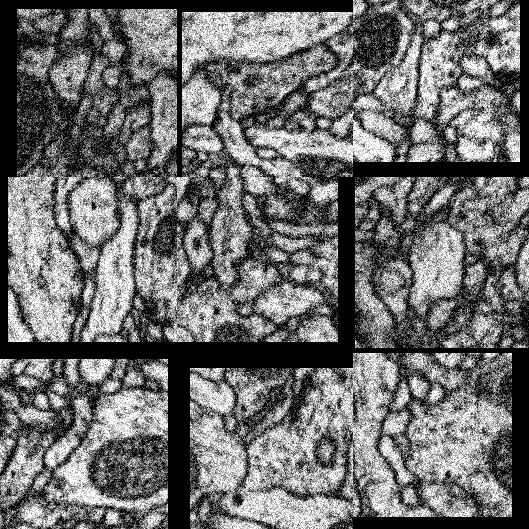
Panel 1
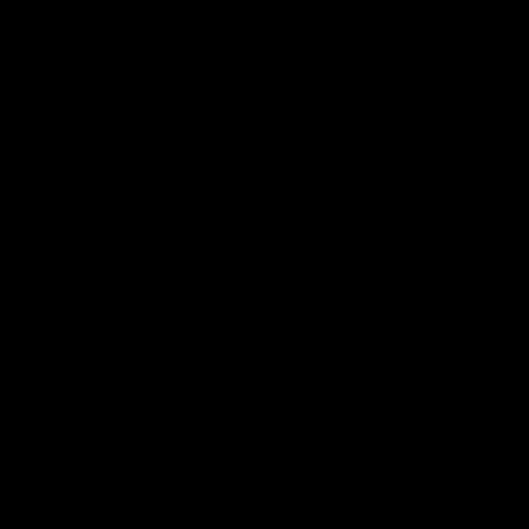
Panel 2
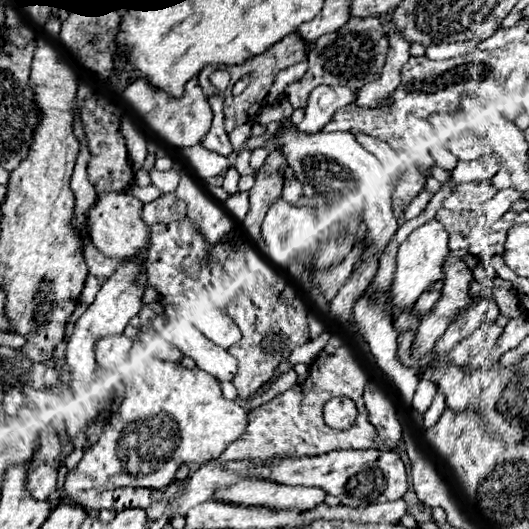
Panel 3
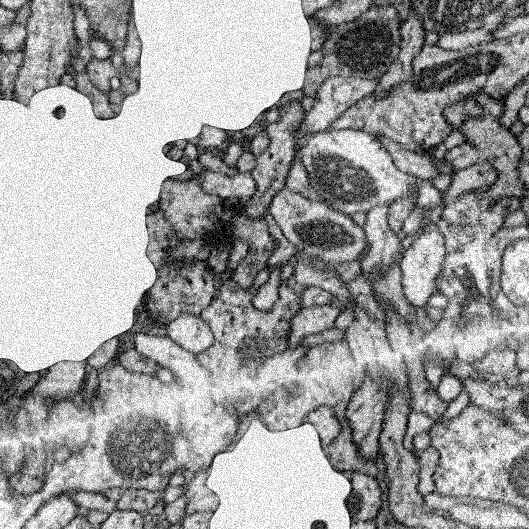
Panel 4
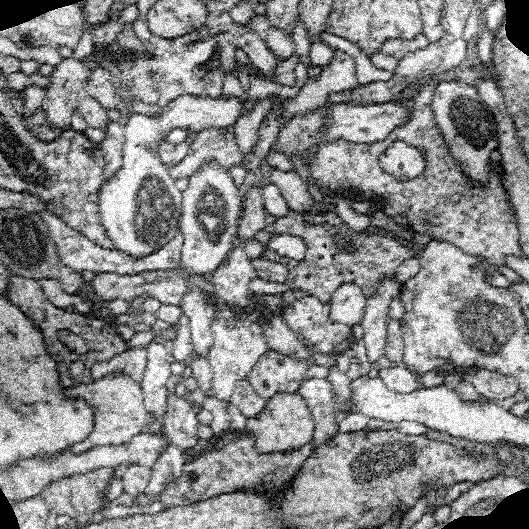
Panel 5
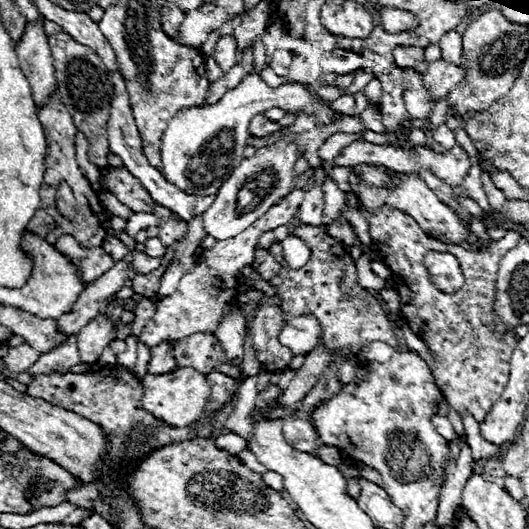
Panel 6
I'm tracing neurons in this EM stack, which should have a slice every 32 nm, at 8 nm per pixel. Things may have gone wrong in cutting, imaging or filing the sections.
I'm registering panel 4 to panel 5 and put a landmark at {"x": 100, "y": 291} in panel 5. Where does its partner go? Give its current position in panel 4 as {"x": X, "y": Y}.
{"x": 289, "y": 103}

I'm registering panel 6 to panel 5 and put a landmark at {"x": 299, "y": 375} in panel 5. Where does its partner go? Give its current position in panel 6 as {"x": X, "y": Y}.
{"x": 220, "y": 367}

